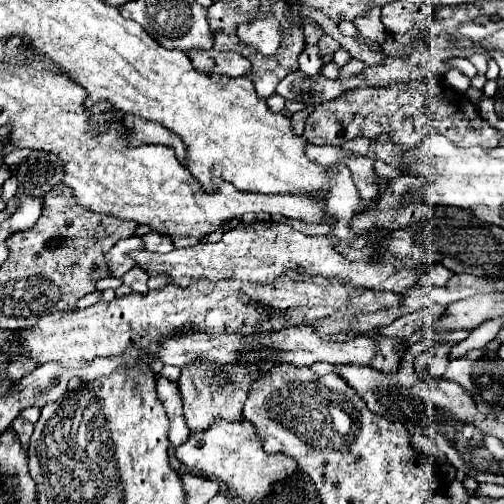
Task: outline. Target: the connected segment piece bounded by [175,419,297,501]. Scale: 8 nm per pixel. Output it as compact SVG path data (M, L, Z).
M215 419L207 429L193 431L189 439L175 447L175 457L189 469L197 469L201 475L219 479L229 491L243 501L259 501L271 493L273 485L297 471L297 461L285 453L265 453L261 441L255 437L255 429L249 421L225 421Z

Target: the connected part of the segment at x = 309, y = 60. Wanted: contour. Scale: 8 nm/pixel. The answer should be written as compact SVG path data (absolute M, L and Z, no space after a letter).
M317 45L313 47L305 47L303 53L299 55L299 71L305 75L317 75L321 69L321 57L319 57L319 49Z

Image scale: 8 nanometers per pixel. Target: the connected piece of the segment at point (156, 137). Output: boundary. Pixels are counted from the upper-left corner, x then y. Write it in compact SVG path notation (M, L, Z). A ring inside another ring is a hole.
M141 119L139 129L136 132L128 131L128 133L129 132L131 133L131 135L129 135L129 143L131 143L131 145L155 144L173 147L177 159L179 159L185 167L189 165L187 147L183 145L183 141L179 141L179 137L177 137L171 129L167 129L167 127L159 125L159 123Z

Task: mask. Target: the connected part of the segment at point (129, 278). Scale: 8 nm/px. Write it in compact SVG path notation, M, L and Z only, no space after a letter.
M133 267L131 271L127 271L123 275L123 283L133 287L135 293L145 293L147 291L147 279L149 279L149 275L139 267Z

